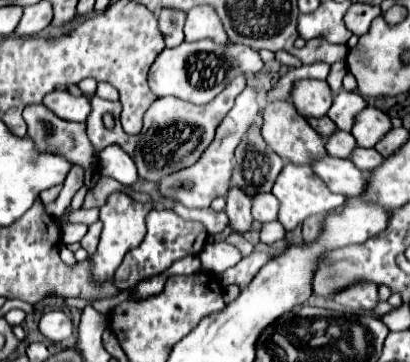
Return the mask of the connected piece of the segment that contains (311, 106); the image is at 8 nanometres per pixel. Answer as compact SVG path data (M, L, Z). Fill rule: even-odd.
M303 79L293 87L293 105L305 119L325 117L331 107L331 101L333 95L325 81Z

